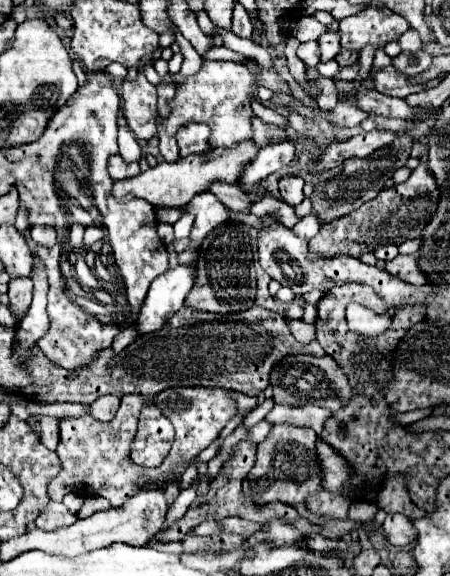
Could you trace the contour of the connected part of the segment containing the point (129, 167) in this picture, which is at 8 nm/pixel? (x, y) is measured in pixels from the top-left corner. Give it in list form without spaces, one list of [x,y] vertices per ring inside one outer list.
[[[116,154],[116,156],[112,156],[108,160],[108,172],[110,172],[112,180],[126,180],[126,178],[136,176],[140,172],[140,164],[138,162],[128,164],[128,162],[122,160],[122,156]]]

